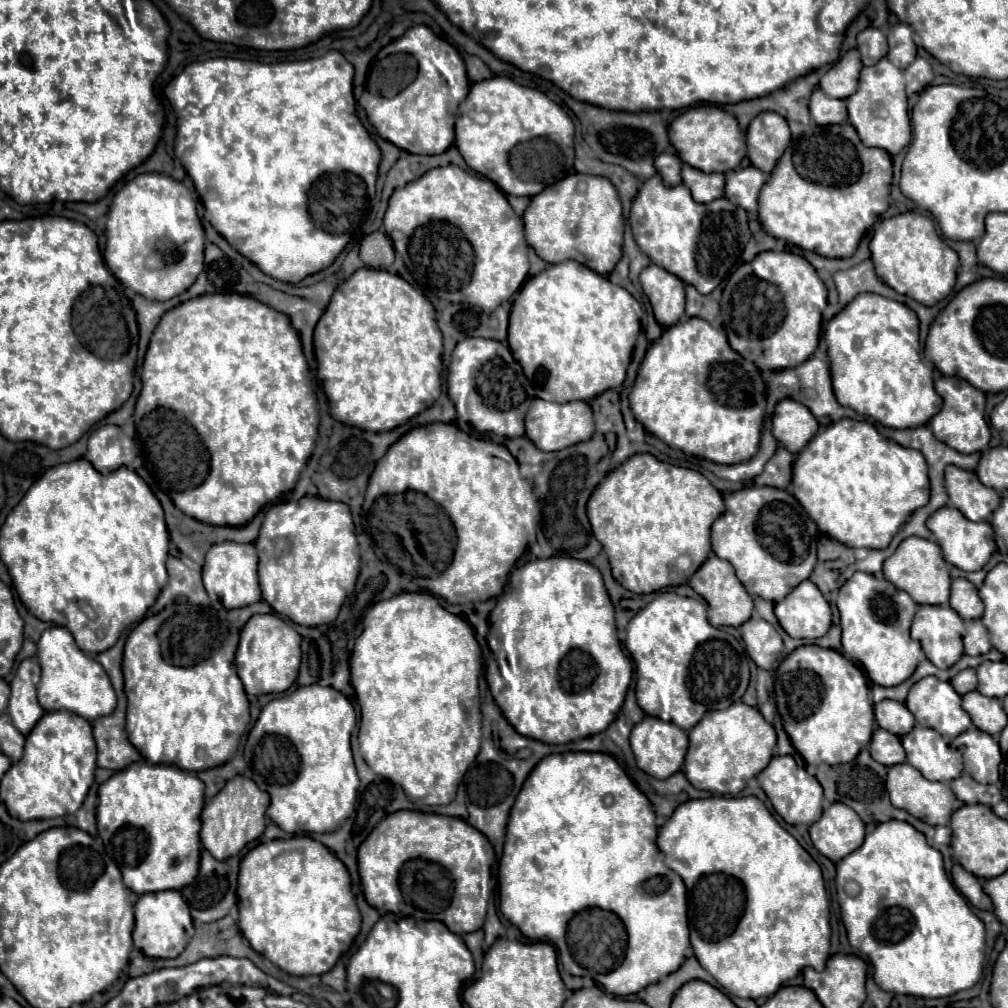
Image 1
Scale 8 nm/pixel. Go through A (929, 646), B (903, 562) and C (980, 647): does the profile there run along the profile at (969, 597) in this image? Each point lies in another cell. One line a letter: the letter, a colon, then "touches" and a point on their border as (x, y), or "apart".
A: touches (956, 612)
B: touches (950, 591)
C: touches (972, 619)

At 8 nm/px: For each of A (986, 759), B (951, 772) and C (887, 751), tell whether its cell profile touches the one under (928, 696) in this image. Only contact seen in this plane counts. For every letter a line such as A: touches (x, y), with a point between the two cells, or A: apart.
A: touches (961, 733)
B: touches (933, 729)
C: apart

